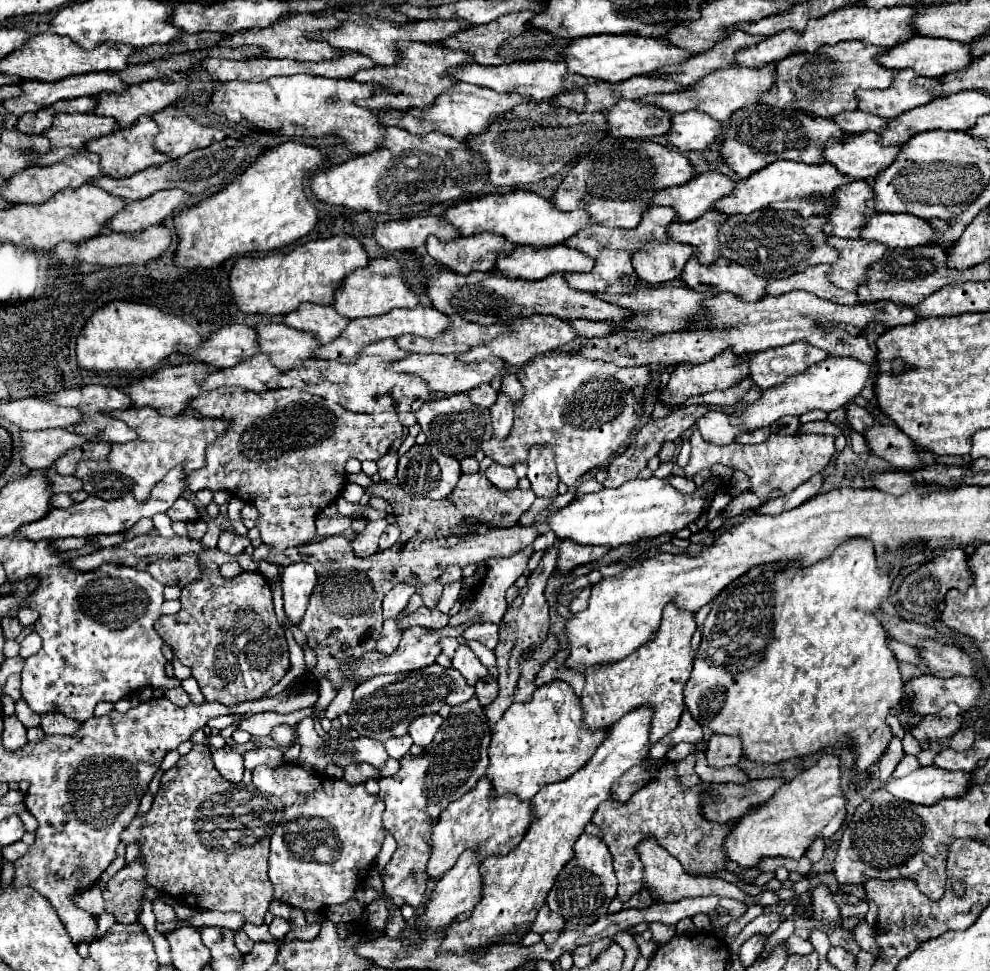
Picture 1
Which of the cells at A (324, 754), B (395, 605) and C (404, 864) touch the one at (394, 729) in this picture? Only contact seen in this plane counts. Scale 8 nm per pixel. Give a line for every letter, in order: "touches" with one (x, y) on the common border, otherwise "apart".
A: touches (371, 738)
B: apart
C: touches (463, 702)

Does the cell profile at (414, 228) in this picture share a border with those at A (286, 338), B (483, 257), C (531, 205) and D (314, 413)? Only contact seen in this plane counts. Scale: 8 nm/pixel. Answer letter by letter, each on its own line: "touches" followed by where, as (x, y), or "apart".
A: apart
B: touches (440, 240)
C: touches (452, 224)
D: apart

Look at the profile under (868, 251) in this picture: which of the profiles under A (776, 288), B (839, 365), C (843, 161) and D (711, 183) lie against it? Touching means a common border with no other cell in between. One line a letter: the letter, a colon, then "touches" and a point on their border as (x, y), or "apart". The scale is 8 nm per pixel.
A: touches (836, 284)
B: apart
C: apart
D: apart

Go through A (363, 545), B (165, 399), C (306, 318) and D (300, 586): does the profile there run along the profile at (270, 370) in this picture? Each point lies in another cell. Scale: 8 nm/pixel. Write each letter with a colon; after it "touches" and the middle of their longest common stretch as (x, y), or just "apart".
A: apart
B: touches (208, 376)
C: apart
D: apart

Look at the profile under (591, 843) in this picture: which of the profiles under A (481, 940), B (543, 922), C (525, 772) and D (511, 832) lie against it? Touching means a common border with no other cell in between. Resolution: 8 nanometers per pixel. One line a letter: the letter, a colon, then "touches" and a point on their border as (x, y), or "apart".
A: touches (563, 867)
B: touches (557, 914)
C: apart
D: apart

